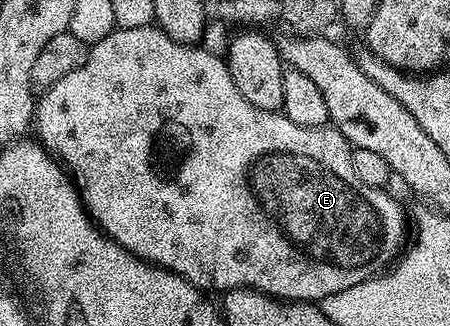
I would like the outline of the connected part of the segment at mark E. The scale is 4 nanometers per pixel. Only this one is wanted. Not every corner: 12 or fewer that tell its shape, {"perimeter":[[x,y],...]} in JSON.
{"perimeter":[[115,29],[35,103],[93,222],[320,301],[407,211],[222,56]]}

